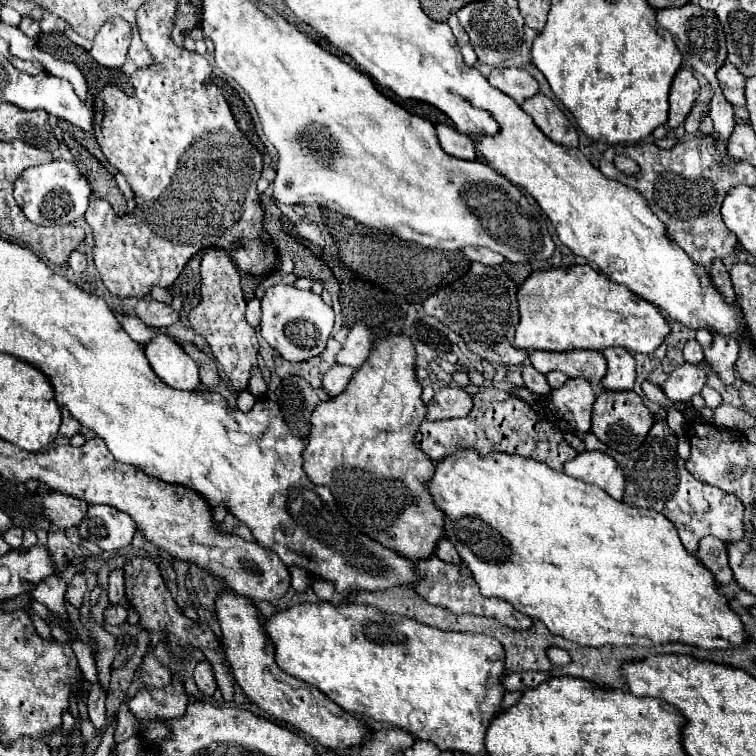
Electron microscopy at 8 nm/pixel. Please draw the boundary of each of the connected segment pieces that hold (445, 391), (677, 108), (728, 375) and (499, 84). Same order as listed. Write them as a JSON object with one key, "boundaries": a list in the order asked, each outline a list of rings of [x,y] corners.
{"boundaries":[[[[460,386],[440,388],[428,404],[428,420],[446,420],[446,418],[462,418],[472,410],[472,394],[468,394]]],[[[686,68],[678,70],[670,86],[670,114],[668,114],[670,128],[676,128],[686,120],[686,116],[690,114],[698,98],[698,92],[700,92],[700,86],[694,74]]],[[[712,334],[714,340],[708,348],[704,348],[706,362],[712,366],[712,370],[720,376],[724,384],[734,384],[734,362],[738,358],[738,342],[728,336]]],[[[494,68],[488,76],[488,82],[494,88],[506,92],[518,104],[538,92],[538,82],[526,70],[520,68]]]]}

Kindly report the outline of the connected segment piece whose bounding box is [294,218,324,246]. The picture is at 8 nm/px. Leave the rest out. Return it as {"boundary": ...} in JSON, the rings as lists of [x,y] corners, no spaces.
{"boundary":[[[302,218],[300,222],[296,222],[296,224],[294,224],[294,230],[296,230],[302,238],[306,238],[308,242],[318,244],[318,246],[324,246],[324,238],[322,238],[322,234],[320,234],[320,228],[318,228],[310,218]]]}

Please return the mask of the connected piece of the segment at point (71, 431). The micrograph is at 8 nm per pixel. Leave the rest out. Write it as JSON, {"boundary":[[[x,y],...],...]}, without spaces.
{"boundary":[[[62,408],[62,424],[60,424],[60,434],[62,434],[62,436],[66,436],[66,438],[72,438],[74,434],[78,434],[78,430],[80,430],[78,420],[74,420],[74,418],[70,416],[70,412],[68,412],[66,408]]]}

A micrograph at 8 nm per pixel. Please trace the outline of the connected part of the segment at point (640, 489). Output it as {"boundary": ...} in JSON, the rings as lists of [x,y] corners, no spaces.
{"boundary":[[[656,420],[650,428],[644,444],[630,454],[618,454],[608,446],[600,444],[600,440],[590,432],[580,436],[586,444],[586,450],[600,450],[610,454],[616,462],[620,462],[626,476],[626,490],[622,502],[634,508],[648,508],[664,514],[678,530],[684,548],[696,556],[698,542],[704,536],[716,536],[722,542],[738,542],[744,538],[744,512],[746,506],[742,500],[736,500],[734,494],[722,492],[720,488],[708,486],[696,480],[684,466],[684,460],[676,452],[678,438],[666,424],[666,420]]]}

